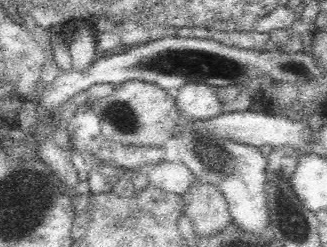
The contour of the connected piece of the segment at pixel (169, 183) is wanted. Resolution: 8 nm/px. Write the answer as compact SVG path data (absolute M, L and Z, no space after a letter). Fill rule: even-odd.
M165 159L153 165L148 172L149 185L157 187L164 192L173 193L179 197L191 188L195 175L182 162L167 162Z

